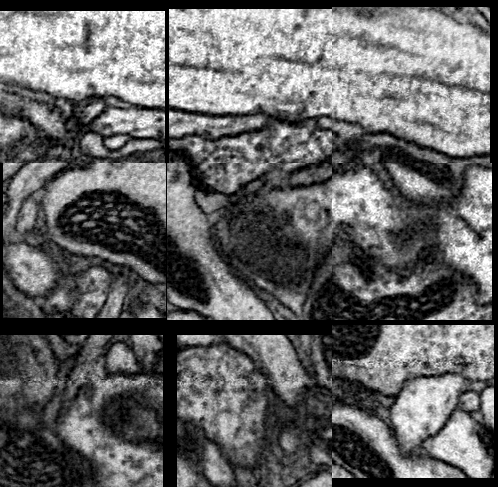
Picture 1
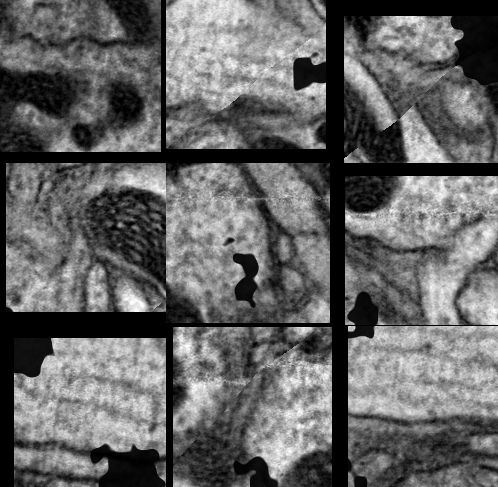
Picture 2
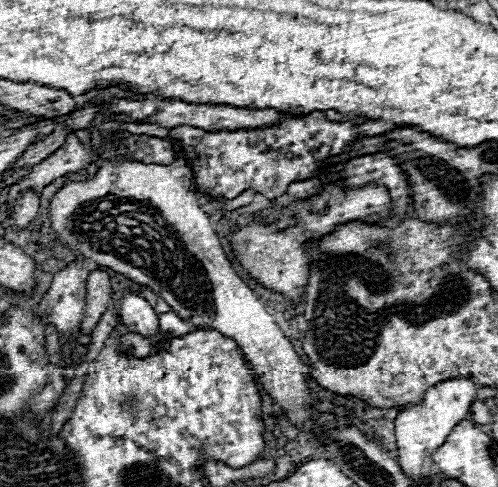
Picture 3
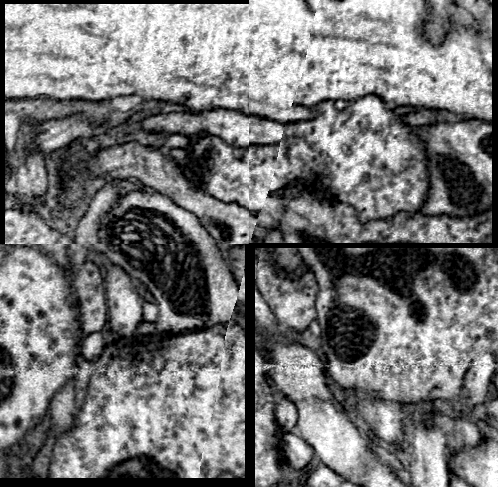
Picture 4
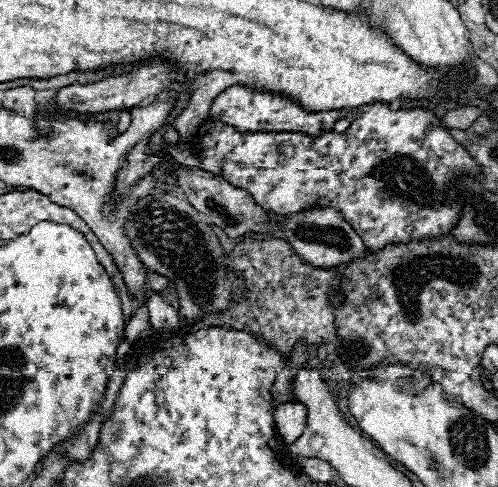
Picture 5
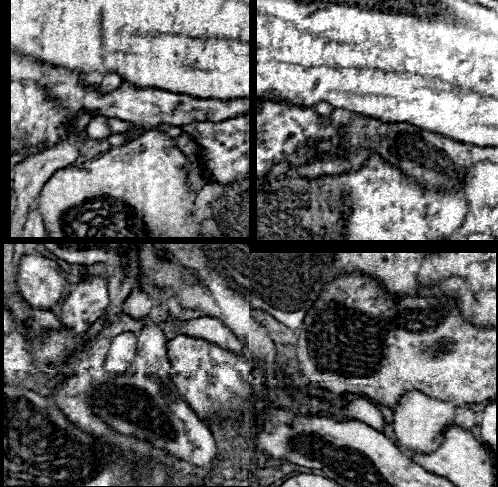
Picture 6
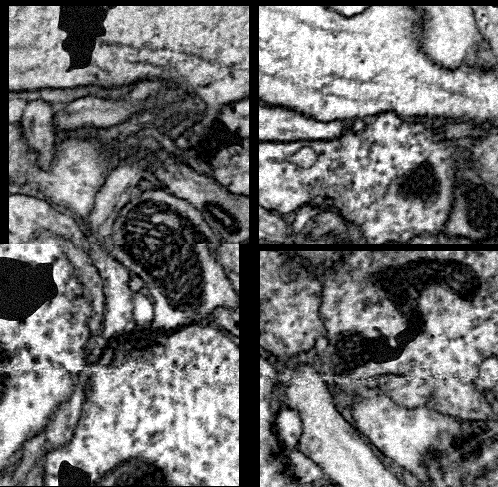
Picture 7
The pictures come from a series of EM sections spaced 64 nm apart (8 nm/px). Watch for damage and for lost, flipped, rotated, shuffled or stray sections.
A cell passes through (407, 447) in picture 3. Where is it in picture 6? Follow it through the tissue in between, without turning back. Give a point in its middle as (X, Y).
(420, 423)

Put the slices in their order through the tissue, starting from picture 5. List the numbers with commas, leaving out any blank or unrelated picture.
5, 7, 4, 2, 3, 1, 6

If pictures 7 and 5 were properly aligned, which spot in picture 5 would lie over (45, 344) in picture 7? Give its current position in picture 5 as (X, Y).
(66, 347)

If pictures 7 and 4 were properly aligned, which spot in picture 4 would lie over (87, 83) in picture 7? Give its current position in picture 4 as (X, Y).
(81, 90)

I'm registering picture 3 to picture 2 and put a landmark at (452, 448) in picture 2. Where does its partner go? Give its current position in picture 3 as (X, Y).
(113, 115)

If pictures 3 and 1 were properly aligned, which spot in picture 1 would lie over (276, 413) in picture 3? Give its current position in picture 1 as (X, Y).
(287, 423)

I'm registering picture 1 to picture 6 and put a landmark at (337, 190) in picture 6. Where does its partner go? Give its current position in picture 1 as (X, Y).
(329, 189)

